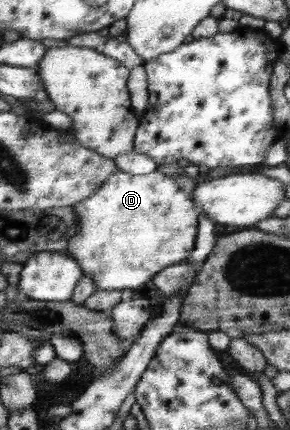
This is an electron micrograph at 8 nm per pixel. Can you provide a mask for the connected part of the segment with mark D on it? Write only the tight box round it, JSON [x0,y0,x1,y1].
[67,167,198,294]

